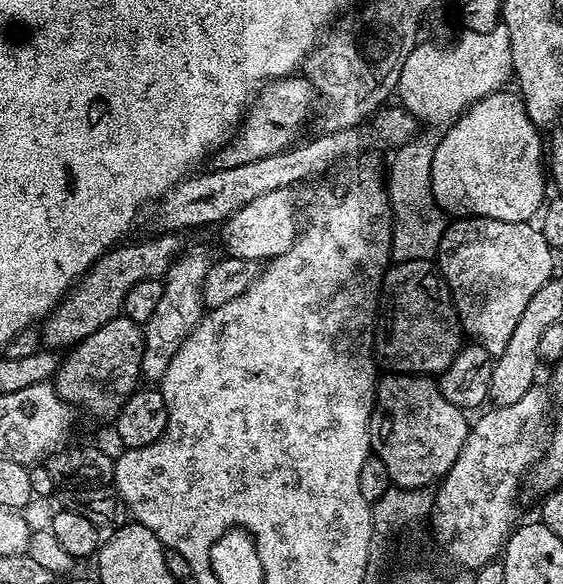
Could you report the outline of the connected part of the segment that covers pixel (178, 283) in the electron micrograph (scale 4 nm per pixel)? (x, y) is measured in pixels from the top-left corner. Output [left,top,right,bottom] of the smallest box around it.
[139,248,212,382]

